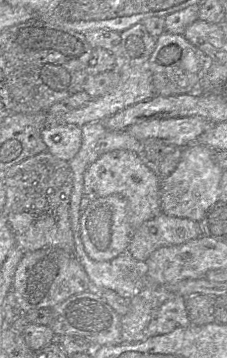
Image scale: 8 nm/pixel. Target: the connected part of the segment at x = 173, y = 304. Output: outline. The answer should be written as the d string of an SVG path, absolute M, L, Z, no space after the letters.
M145 286L130 299L129 311L121 317L122 342L143 342L151 337L169 334L176 328L188 328L191 325L183 297L159 286Z

